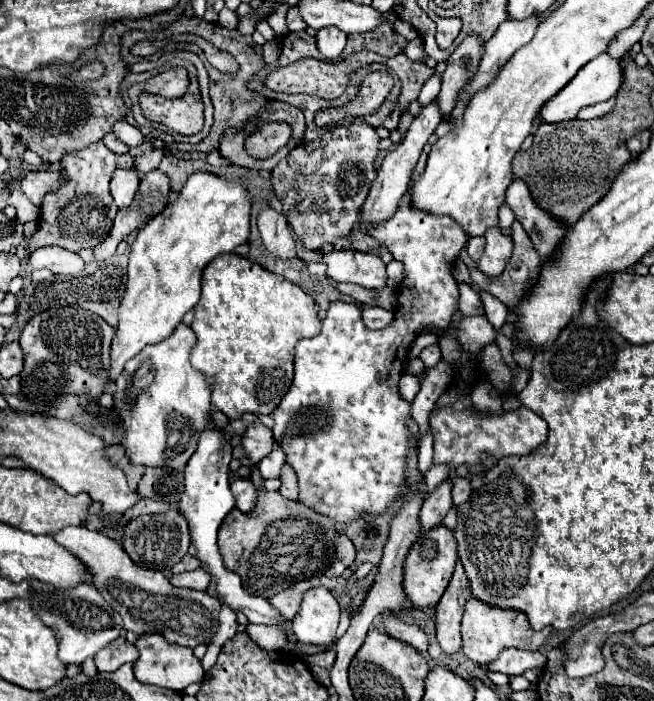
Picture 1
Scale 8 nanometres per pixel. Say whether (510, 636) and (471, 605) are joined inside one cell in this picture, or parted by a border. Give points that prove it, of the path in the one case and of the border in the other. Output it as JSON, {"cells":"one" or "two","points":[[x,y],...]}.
{"cells":"one","points":[[504,624],[491,614]]}

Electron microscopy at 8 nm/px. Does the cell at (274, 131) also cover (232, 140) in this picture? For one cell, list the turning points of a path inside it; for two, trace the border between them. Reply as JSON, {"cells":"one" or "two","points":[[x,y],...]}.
{"cells":"two","points":[[248,134],[248,139],[246,139],[245,148],[252,157],[258,159],[270,158],[271,156],[274,156],[279,150],[291,146]]}

